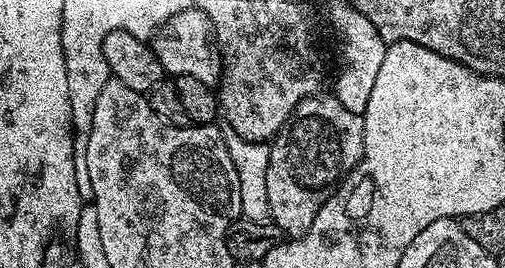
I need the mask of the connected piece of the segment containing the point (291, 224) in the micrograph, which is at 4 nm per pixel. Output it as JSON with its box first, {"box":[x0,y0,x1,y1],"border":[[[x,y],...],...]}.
{"box":[267,96,365,239],"border":[[[314,96],[295,108],[289,123],[268,143],[267,195],[269,218],[286,239],[302,238],[319,208],[357,167],[365,147],[365,120],[339,104],[336,96]]]}

